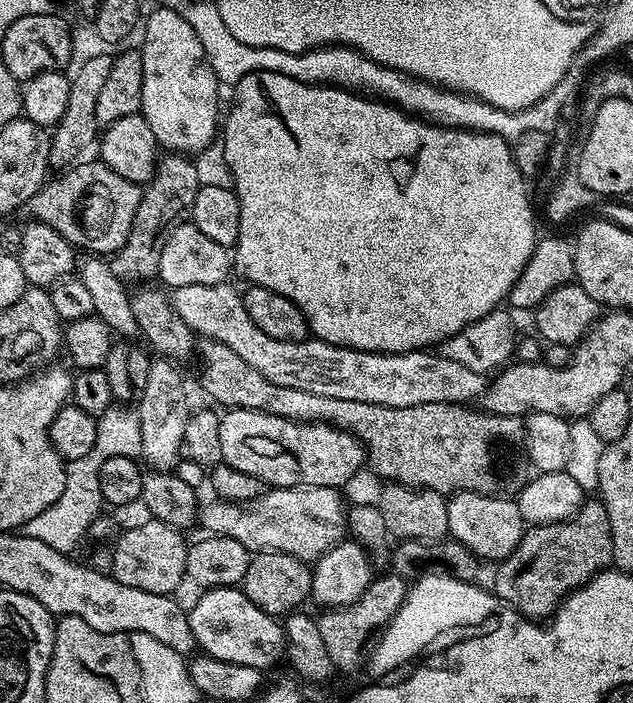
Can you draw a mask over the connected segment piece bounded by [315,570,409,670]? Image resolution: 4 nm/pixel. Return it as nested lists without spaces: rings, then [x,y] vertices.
[[[391,570],[385,572],[385,576],[377,575],[354,603],[347,604],[344,608],[329,608],[321,611],[321,616],[315,617],[318,634],[322,634],[322,642],[326,642],[333,669],[346,667],[348,660],[354,659],[356,651],[367,642],[368,635],[372,631],[375,633],[383,629],[408,596],[409,585],[405,577],[398,576]]]

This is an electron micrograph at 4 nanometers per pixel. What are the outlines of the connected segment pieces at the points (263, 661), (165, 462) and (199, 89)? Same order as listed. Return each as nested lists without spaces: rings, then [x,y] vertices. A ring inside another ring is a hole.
[[[239,587],[204,590],[187,614],[190,630],[196,639],[196,648],[203,655],[261,670],[274,667],[285,655],[281,621],[254,606],[254,602],[250,602],[250,598],[246,598]]]
[[[153,359],[146,385],[140,389],[140,400],[136,402],[142,441],[140,458],[153,471],[173,471],[177,467],[175,464],[179,456],[182,456],[190,407],[188,408],[182,378],[175,368],[177,367],[171,361]]]
[[[159,6],[153,8],[153,12],[149,16],[147,13],[146,19],[143,21],[144,41],[138,45],[138,51],[142,58],[142,102],[140,103],[139,115],[144,116],[146,126],[150,126],[150,130],[154,130],[154,138],[161,149],[167,150],[169,153],[195,154],[202,151],[208,144],[213,143],[218,136],[218,116],[216,120],[216,88],[218,89],[218,81],[210,62],[206,58],[206,50],[202,50],[202,42],[198,42],[198,34],[194,34],[190,22],[186,22],[186,18],[182,18],[182,14],[174,14],[174,10],[169,8]]]

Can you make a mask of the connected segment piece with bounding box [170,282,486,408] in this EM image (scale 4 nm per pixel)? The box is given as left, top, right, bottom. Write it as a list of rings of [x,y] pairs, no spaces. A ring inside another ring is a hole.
[[[225,282],[214,286],[178,286],[171,289],[172,311],[197,337],[230,346],[238,358],[254,366],[262,378],[278,382],[278,386],[294,386],[294,390],[306,390],[326,398],[370,402],[391,408],[423,404],[467,405],[475,401],[472,400],[475,396],[476,399],[483,397],[486,380],[481,373],[428,350],[363,352],[315,338],[302,342],[278,342],[278,338],[270,338],[270,334],[262,334],[262,330],[254,326],[250,314],[246,314],[243,295],[235,292],[230,285]]]

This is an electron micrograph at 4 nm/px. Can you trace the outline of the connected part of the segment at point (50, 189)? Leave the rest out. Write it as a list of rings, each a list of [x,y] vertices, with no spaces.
[[[103,162],[96,164],[77,163],[69,167],[57,180],[49,179],[44,187],[38,189],[28,200],[26,212],[32,215],[33,221],[45,224],[71,244],[77,250],[86,248],[90,254],[115,254],[129,237],[130,228],[133,225],[134,214],[137,213],[139,200],[141,198],[141,185],[130,182],[114,174]]]

